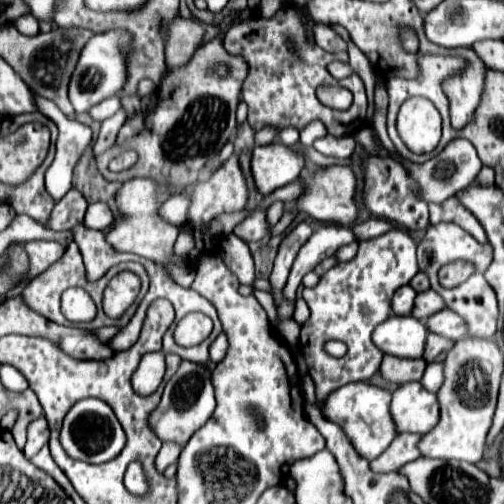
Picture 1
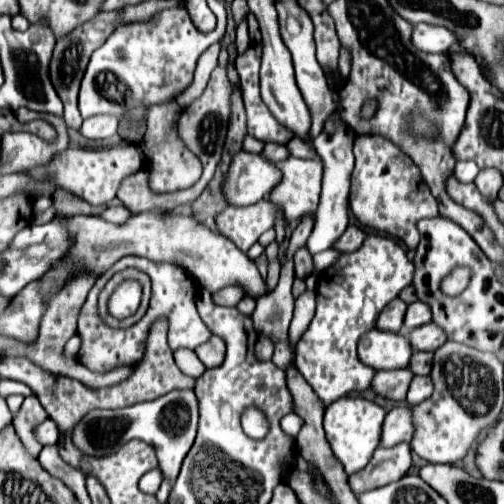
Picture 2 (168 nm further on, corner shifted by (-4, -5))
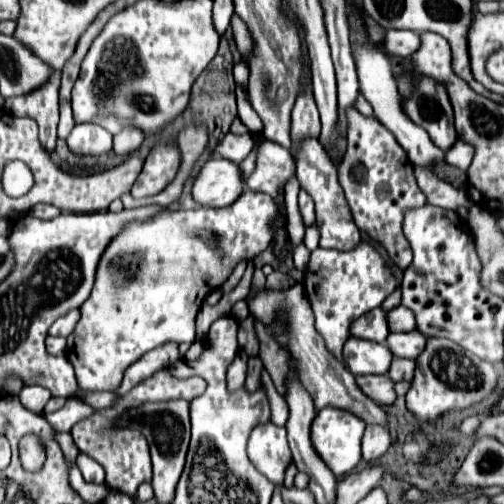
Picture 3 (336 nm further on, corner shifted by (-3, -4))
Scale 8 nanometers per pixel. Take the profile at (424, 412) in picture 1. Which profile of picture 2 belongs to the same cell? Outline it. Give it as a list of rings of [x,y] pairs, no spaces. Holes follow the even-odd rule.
[[[400,406],[400,408],[392,408],[384,420],[384,428],[382,428],[382,444],[384,448],[390,448],[398,442],[410,442],[414,436],[414,414],[412,414],[412,406]]]

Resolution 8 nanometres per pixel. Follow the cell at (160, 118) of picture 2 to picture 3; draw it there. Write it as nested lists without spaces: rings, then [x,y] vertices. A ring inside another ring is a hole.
[[[159,143],[145,159],[143,171],[139,173],[135,185],[131,187],[131,195],[135,199],[157,195],[167,187],[169,181],[173,181],[179,163],[181,163],[181,151],[177,143],[169,143],[169,145]]]

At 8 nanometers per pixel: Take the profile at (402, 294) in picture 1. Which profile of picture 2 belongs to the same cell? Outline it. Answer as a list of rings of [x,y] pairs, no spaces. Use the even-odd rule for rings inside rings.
[[[400,298],[392,300],[382,310],[382,316],[378,316],[378,328],[390,328],[390,332],[400,332],[406,308],[408,308],[408,304],[404,300],[400,300]]]

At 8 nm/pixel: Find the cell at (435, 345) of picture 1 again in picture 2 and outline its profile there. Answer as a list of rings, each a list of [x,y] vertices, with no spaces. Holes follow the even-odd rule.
[[[416,350],[412,360],[410,360],[410,370],[414,374],[422,374],[422,376],[428,376],[430,374],[430,368],[432,368],[432,358],[434,358],[434,352],[420,352]]]

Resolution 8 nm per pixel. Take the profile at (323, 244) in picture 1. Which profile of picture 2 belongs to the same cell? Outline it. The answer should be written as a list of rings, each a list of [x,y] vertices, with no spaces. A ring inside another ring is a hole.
[[[326,122],[324,130],[320,132],[320,136],[316,136],[312,140],[316,152],[320,154],[324,168],[326,168],[326,176],[322,180],[322,196],[320,196],[320,206],[318,206],[318,216],[316,216],[316,224],[314,230],[310,234],[310,240],[306,244],[308,252],[314,256],[318,252],[324,252],[328,248],[334,248],[336,240],[344,234],[346,226],[348,226],[348,210],[346,210],[346,202],[348,202],[348,192],[350,192],[350,172],[354,168],[354,154],[352,154],[352,144],[354,144],[354,132],[350,132],[350,128],[346,124],[332,124]]]

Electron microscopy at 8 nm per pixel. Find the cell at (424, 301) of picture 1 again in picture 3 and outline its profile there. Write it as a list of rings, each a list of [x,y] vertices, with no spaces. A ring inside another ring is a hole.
[[[395,307],[387,313],[387,325],[389,325],[389,331],[401,331],[401,333],[407,333],[407,331],[413,331],[415,329],[415,319],[413,319],[413,311],[409,311],[407,307]]]

